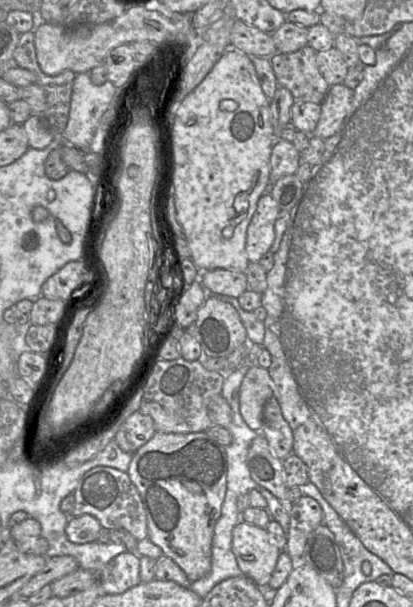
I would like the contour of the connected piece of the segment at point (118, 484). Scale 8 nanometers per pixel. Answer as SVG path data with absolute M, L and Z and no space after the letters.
M106 466L94 467L82 476L73 494L75 504L71 512L71 517L89 514L94 516L103 528L125 530L131 533L138 541L148 538L146 513L140 495L126 472Z

